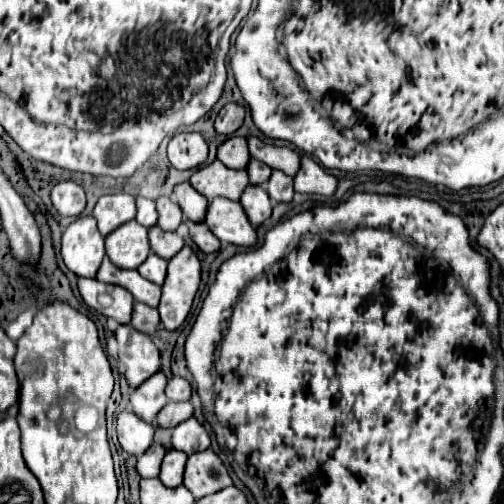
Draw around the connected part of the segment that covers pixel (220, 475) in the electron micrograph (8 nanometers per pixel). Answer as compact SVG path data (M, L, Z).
M206 449L188 457L184 485L194 495L194 499L200 501L206 495L230 487L232 477L224 461L212 449Z

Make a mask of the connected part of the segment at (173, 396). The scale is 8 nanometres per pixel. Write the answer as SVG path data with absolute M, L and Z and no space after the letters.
M172 377L166 385L166 397L170 401L188 401L192 395L192 385L184 377Z

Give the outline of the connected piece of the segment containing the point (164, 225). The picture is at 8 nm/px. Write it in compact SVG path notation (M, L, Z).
M160 197L156 201L156 209L158 209L158 227L164 231L176 231L178 225L184 221L184 215L180 211L180 207L168 199L168 197Z

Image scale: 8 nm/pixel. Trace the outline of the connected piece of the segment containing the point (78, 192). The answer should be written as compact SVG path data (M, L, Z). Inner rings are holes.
M64 181L52 189L52 203L60 215L78 217L86 207L86 195L74 181Z

